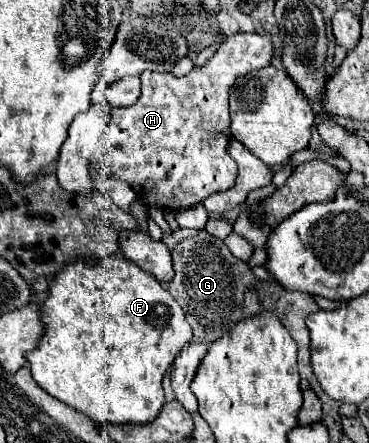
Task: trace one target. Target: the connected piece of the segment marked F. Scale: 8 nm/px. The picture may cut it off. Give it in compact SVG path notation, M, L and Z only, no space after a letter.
M113 255L111 257L95 257L95 259L77 259L75 263L63 265L63 269L59 273L55 273L55 277L49 283L49 297L43 301L43 307L41 307L41 321L43 321L45 333L43 333L37 349L27 353L27 363L31 367L33 379L49 395L53 395L59 401L67 403L69 407L81 411L95 423L123 423L123 421L147 423L147 421L153 421L157 417L159 409L165 405L165 395L163 395L163 387L161 387L163 373L171 367L171 361L179 355L183 345L187 345L187 341L191 339L191 327L185 321L185 313L179 307L179 303L171 297L171 293L151 273L143 271L139 265L133 265L131 261L127 261L123 257L119 259Z

